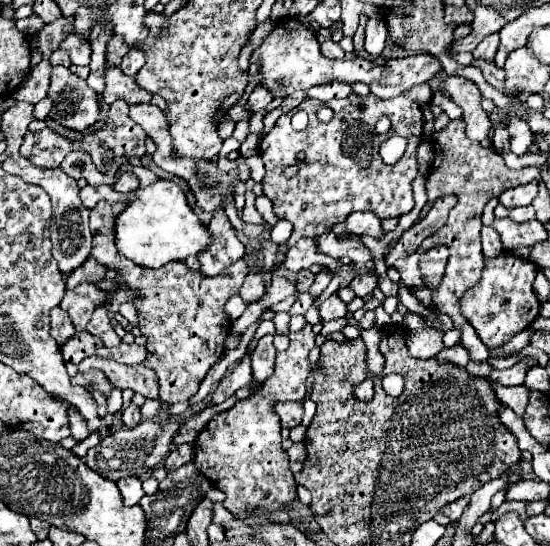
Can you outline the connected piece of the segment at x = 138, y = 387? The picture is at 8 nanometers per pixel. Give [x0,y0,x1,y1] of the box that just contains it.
[78,355,170,419]

